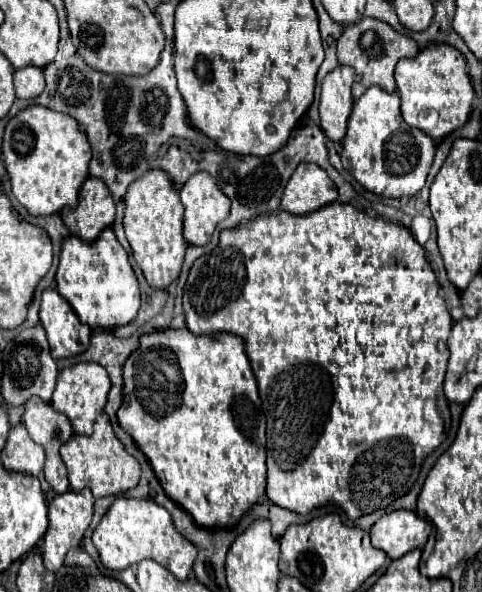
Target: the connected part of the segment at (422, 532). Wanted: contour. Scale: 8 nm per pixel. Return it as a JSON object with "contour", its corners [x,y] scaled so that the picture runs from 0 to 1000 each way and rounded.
{"contour":[[[813,863],[813,867],[801,867],[768,894],[772,921],[780,927],[793,927],[809,944],[830,944],[834,938],[842,938],[855,927],[876,927],[884,921],[888,907],[892,907],[892,900],[896,900],[896,890],[888,887],[888,880],[871,877],[859,863]]]}

